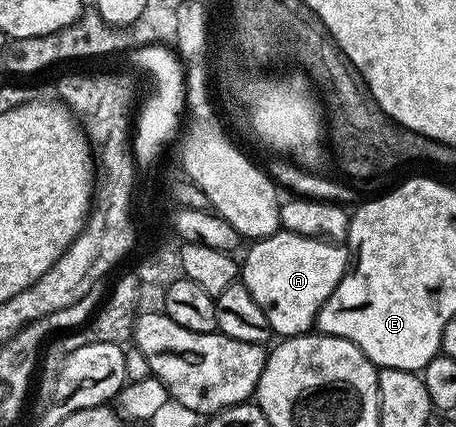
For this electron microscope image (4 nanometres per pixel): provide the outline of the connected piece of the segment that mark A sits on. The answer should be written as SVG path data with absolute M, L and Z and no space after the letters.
M285 229L253 241L249 246L252 247L244 262L242 258L242 281L250 296L254 296L254 304L266 312L273 335L286 339L309 333L316 313L330 292L338 288L342 276L348 273L349 251L335 241L307 238Z

